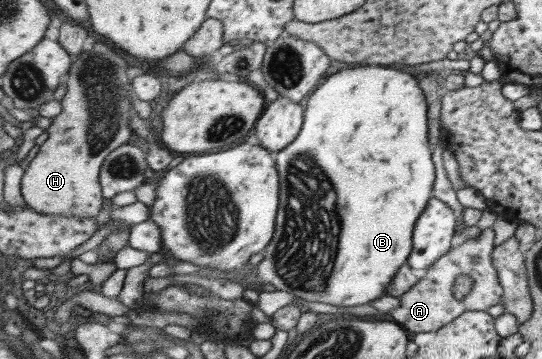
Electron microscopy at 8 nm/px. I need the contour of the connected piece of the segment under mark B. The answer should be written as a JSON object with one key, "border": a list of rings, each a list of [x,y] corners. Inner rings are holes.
{"border":[[[351,64],[350,67],[341,69],[329,75],[321,85],[317,86],[307,97],[303,112],[302,124],[295,139],[281,151],[273,154],[275,167],[279,173],[279,209],[275,217],[275,233],[263,252],[263,259],[256,267],[256,284],[253,291],[259,293],[265,283],[272,285],[276,291],[283,291],[289,296],[299,297],[305,301],[327,303],[335,307],[355,307],[355,305],[368,305],[385,295],[385,290],[395,276],[395,272],[406,263],[407,255],[412,248],[412,231],[415,221],[421,215],[427,200],[431,195],[434,183],[433,163],[427,141],[426,103],[418,82],[409,71],[384,68],[383,66],[367,66]]]}

